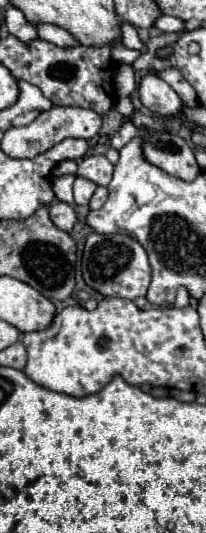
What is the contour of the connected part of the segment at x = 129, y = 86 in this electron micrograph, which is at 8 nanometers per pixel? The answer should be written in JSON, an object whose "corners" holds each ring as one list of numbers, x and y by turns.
{"corners":[[121,65,117,67,115,73,115,89,119,97,129,97,135,91,137,83,135,83,135,71,131,65]]}

